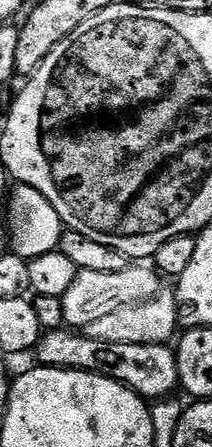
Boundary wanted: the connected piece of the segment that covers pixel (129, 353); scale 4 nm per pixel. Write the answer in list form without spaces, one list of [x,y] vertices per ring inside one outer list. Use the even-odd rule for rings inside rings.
[[[70,328],[43,333],[36,347],[38,366],[56,366],[63,370],[89,370],[115,378],[147,400],[169,399],[179,389],[178,356],[166,344],[104,344]]]

